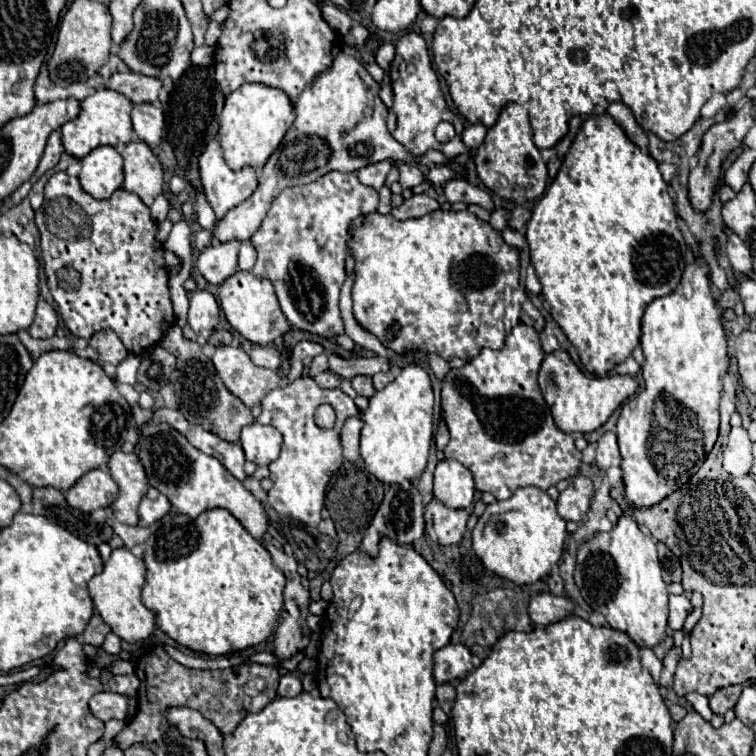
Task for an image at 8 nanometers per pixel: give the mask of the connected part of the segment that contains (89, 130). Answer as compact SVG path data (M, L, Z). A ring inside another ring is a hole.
M98 88L94 94L86 96L80 102L80 114L66 122L62 126L62 146L70 156L84 158L88 152L92 152L98 146L110 144L110 146L124 146L132 140L132 122L130 122L130 110L132 102L122 96L120 92L114 92L110 88Z

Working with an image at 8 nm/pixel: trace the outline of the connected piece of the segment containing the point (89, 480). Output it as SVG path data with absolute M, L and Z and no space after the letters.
M96 468L86 472L64 496L72 508L92 512L96 508L108 508L114 496L118 496L118 486L106 470Z

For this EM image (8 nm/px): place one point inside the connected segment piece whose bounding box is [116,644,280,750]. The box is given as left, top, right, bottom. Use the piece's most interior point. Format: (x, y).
(225, 696)

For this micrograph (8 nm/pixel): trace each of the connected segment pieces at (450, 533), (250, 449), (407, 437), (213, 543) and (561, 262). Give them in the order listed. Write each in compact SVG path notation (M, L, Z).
M434 498L425 507L425 534L434 542L458 544L464 536L468 514L464 510L454 510L444 506L440 500Z
M254 422L242 428L240 444L244 448L246 460L254 462L256 466L268 466L280 454L282 434L274 426L264 426Z
M418 364L404 366L400 376L374 392L368 408L362 412L364 426L360 436L360 456L372 476L386 484L420 478L432 442L432 406L430 376Z
M214 508L214 510L206 510L204 514L200 514L198 518L188 518L184 514L174 514L166 524L162 524L146 542L146 550L144 550L144 564L146 564L146 586L142 590L142 602L144 606L156 616L156 624L162 632L166 632L172 640L176 640L178 644L194 650L196 653L204 653L208 656L229 655L232 652L240 652L246 648L252 648L260 642L264 642L270 632L274 630L276 622L278 622L278 614L282 610L282 590L286 586L286 578L282 574L280 568L276 568L276 564L270 558L270 552L256 540L252 538L246 528L224 508Z
M608 114L590 116L582 124L582 128L578 130L568 154L562 160L562 166L560 166L554 182L550 184L546 194L536 202L536 206L532 210L532 218L526 224L526 240L530 246L530 260L532 260L532 266L536 270L538 280L542 284L542 294L544 294L546 302L550 304L552 318L558 322L558 326L564 330L566 338L578 350L582 366L596 376L606 376L614 366L618 366L628 356L632 356L632 350L640 344L640 322L642 322L642 314L644 314L646 306L654 298L670 294L678 286L680 276L682 276L684 244L680 240L684 240L684 238L682 238L682 232L678 230L678 224L676 224L676 210L674 210L674 200L670 198L670 192L668 192L668 184L664 182L656 160L650 154L640 152L640 148L634 146L626 138L622 128Z

